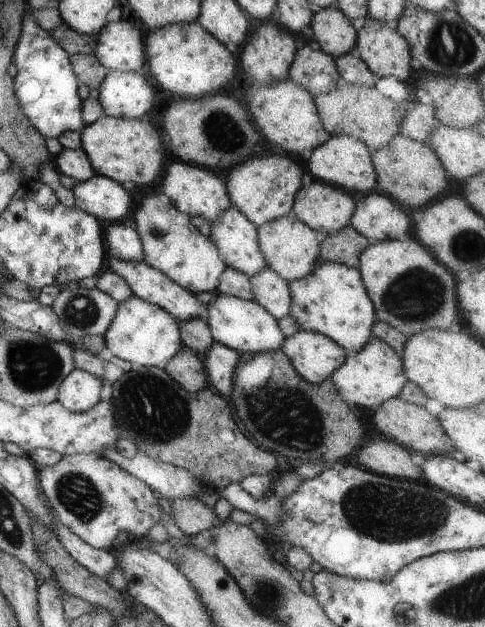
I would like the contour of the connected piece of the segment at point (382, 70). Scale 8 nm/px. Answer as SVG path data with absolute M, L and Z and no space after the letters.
M368 17L357 24L355 52L377 79L395 77L406 82L411 75L411 51L395 27Z

